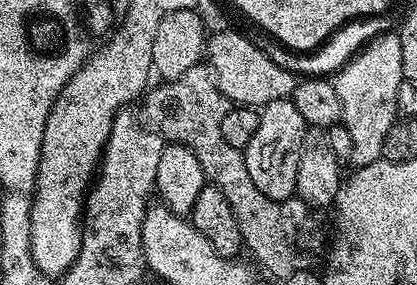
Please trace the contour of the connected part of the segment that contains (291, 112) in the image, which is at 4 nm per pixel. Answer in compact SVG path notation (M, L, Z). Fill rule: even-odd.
M291 99L261 105L256 134L252 134L252 142L248 142L244 149L248 175L252 182L256 182L260 194L268 194L268 198L286 200L297 193L296 170L300 166L300 150L307 127L303 115Z

